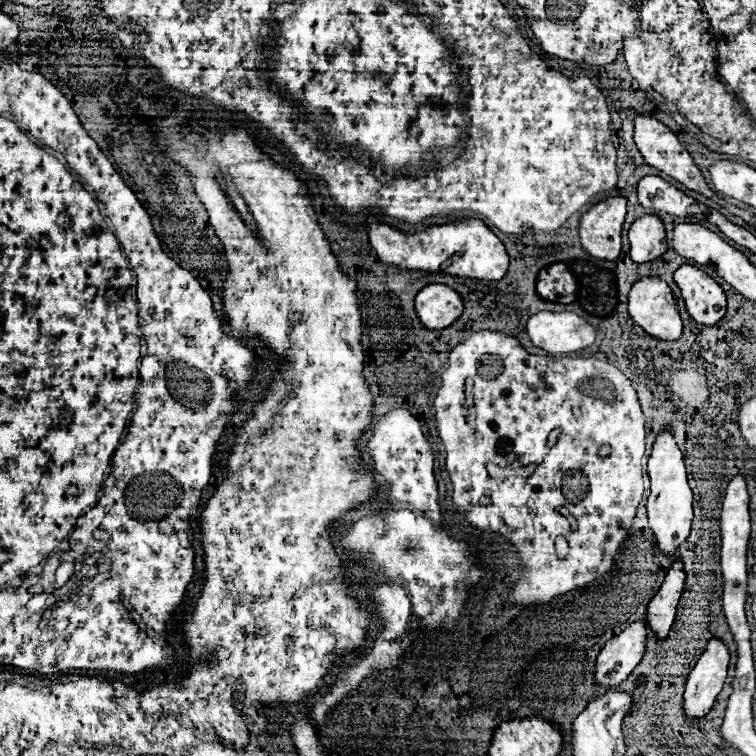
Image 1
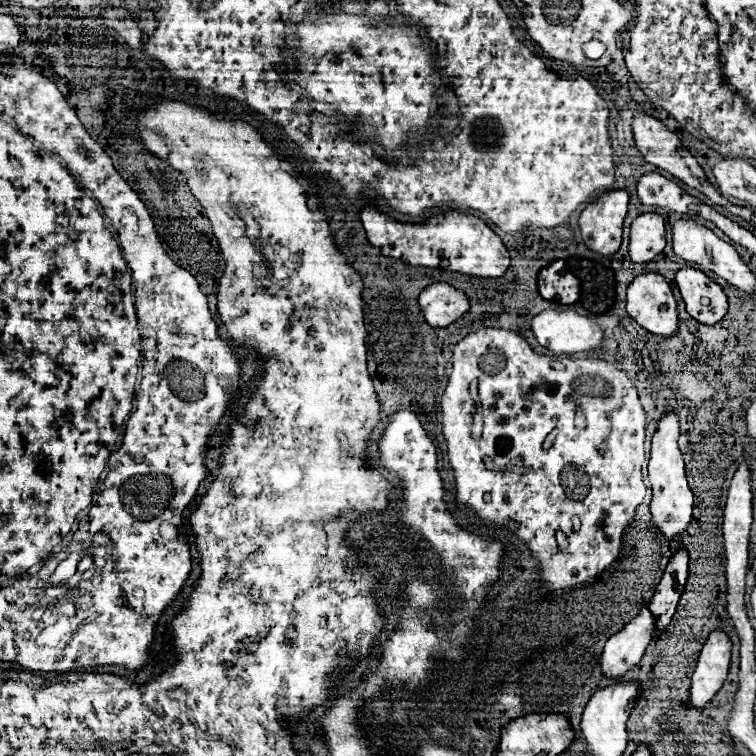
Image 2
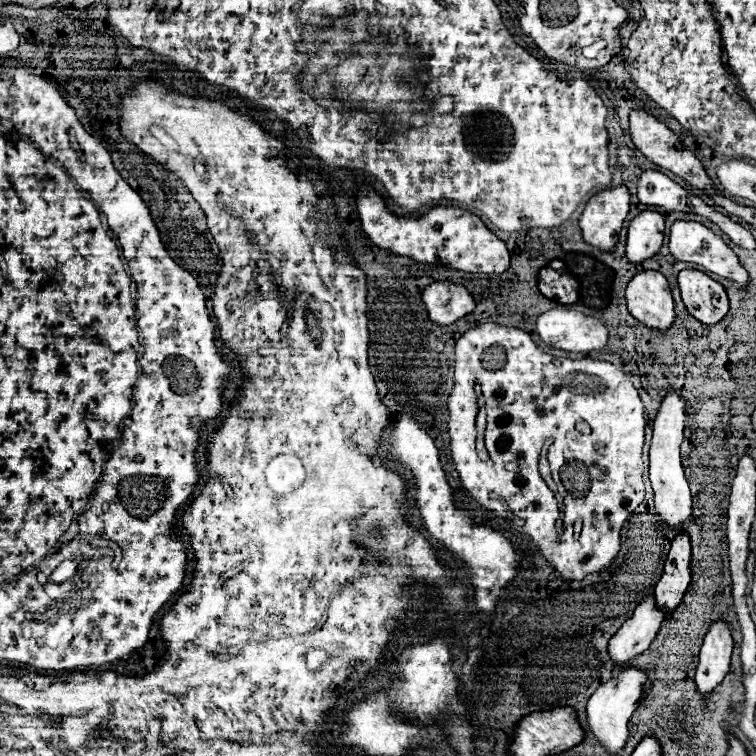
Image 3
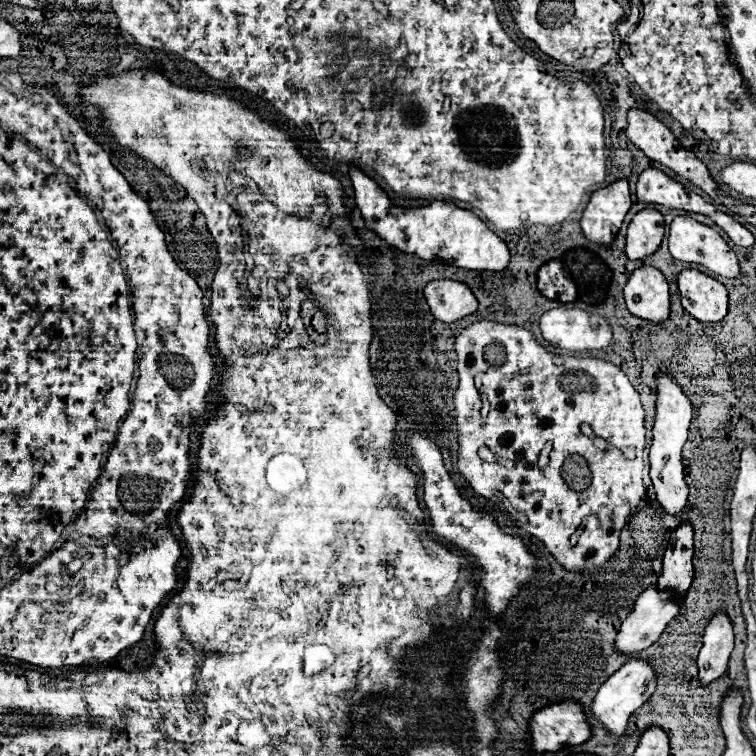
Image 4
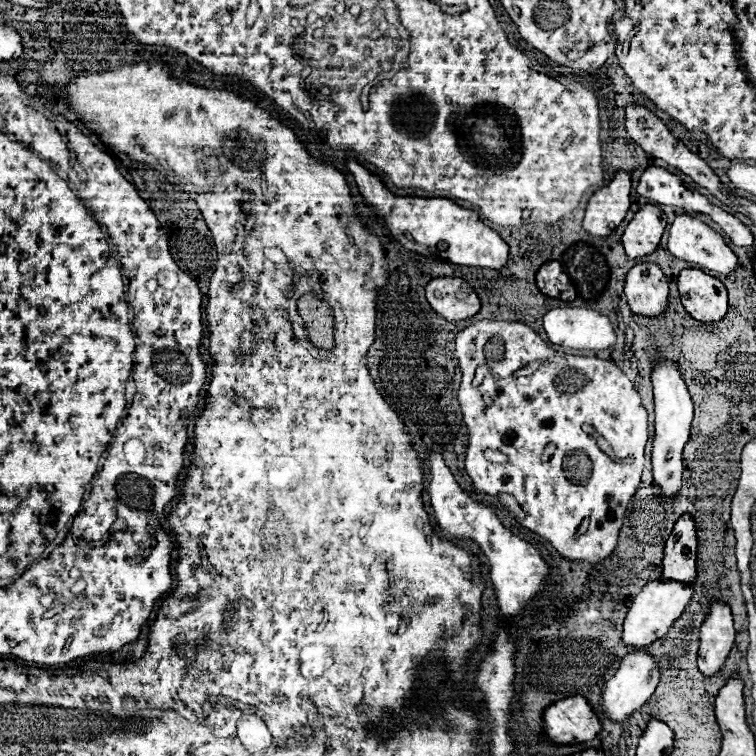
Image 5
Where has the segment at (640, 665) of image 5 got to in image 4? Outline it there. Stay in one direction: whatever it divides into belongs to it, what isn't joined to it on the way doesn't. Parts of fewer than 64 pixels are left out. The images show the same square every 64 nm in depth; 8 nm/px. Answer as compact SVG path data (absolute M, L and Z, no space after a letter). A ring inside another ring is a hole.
M628 660L620 670L616 670L596 692L596 698L590 704L590 712L594 718L604 726L604 730L614 736L622 738L626 732L626 724L630 716L652 696L656 690L656 672L644 660Z

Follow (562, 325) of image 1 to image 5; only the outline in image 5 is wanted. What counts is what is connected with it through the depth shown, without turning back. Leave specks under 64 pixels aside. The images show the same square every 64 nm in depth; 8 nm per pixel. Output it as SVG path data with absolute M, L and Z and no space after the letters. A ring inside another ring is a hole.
M552 308L544 314L544 330L552 344L574 350L606 350L616 340L612 322L590 308Z

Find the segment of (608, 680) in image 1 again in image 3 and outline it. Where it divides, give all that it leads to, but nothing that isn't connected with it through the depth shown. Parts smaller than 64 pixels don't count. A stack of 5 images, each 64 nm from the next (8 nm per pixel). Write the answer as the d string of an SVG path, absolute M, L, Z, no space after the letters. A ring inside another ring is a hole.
M644 598L634 610L634 616L626 620L622 628L618 628L618 632L610 638L610 660L618 666L628 666L644 650L648 650L664 620L666 616L656 608L654 598Z

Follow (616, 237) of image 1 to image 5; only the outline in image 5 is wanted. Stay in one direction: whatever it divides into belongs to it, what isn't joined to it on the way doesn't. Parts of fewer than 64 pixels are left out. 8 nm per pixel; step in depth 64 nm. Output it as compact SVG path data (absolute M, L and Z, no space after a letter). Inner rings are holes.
M618 172L612 182L590 198L584 214L584 230L596 238L608 238L630 210L630 174Z

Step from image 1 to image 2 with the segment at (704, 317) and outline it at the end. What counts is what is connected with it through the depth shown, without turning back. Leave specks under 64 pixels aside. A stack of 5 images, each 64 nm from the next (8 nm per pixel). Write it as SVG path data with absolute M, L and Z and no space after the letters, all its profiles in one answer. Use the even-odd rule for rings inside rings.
M682 268L676 272L676 284L686 302L686 312L700 324L714 326L728 312L728 300L712 278L696 268Z

